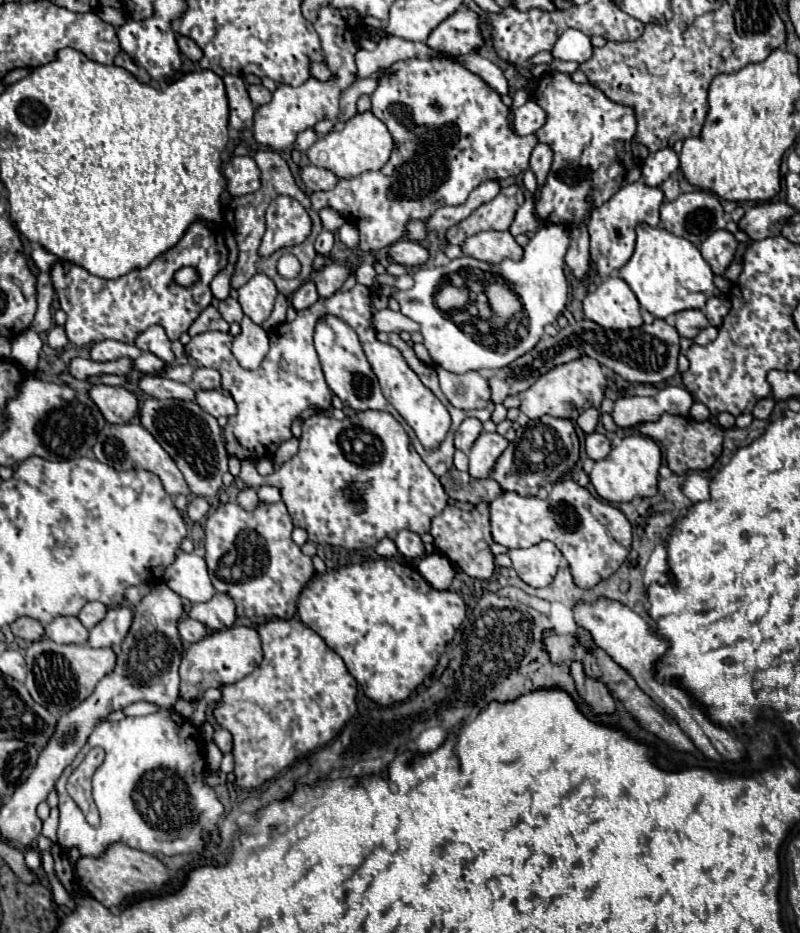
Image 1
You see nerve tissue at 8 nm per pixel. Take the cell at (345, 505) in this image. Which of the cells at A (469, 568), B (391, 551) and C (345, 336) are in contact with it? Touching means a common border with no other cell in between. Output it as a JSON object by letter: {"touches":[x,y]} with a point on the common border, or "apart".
{"A":{"touches":[433,517]},"B":{"touches":[380,540]},"C":{"touches":[382,411]}}

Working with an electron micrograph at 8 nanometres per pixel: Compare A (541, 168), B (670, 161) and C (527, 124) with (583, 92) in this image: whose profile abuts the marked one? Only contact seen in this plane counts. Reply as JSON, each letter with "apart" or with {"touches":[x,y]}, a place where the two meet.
{"A":{"touches":[551,161]},"B":{"touches":[640,170]},"C":{"touches":[544,113]}}

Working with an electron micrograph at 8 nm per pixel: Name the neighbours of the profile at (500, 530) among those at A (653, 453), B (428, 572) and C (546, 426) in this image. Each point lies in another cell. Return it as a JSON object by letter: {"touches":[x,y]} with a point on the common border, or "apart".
{"A":{"touches":[603,500]},"B":"apart","C":{"touches":[520,494]}}

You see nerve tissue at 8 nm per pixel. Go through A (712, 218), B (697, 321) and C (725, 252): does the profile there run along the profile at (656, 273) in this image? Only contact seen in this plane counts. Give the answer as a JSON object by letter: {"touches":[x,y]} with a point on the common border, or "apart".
{"A":{"touches":[679,237]},"B":{"touches":[687,309]},"C":{"touches":[705,261]}}

